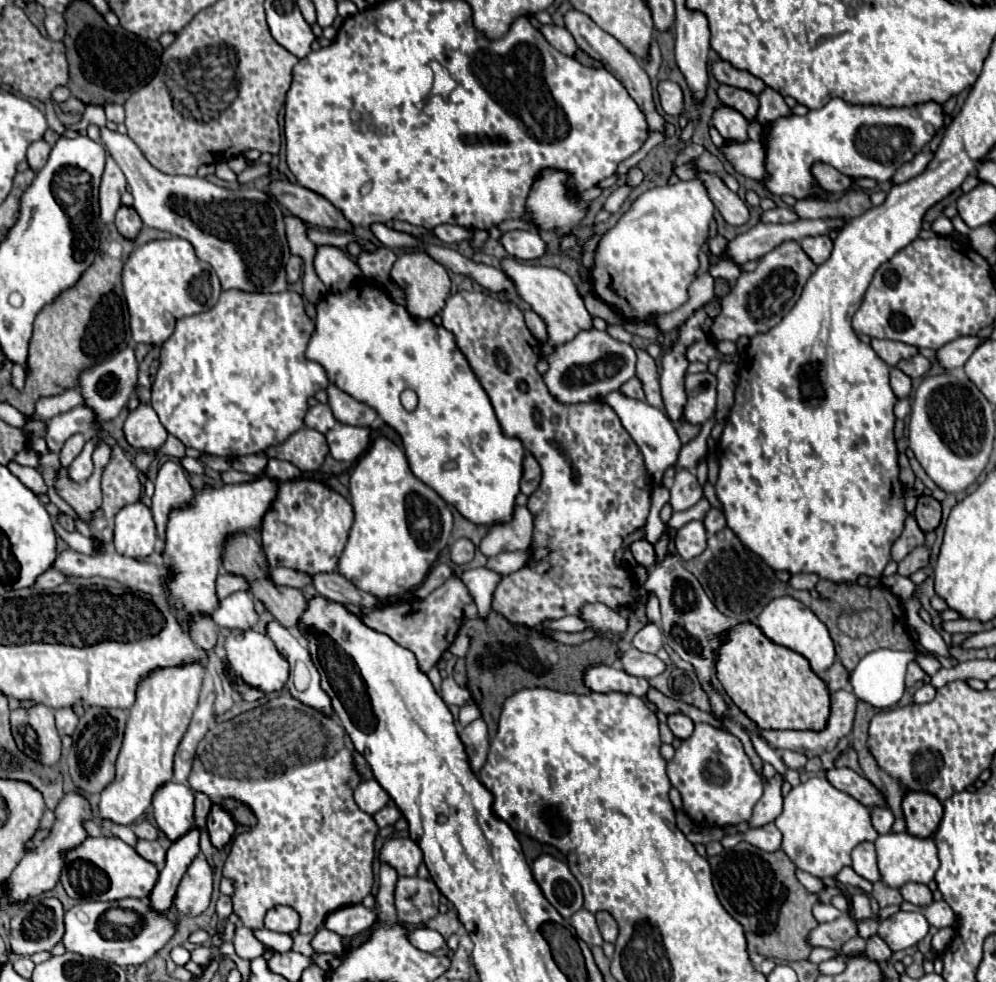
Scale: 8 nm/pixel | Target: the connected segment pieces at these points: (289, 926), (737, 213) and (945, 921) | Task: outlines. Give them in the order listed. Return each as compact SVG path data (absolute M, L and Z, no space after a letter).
M287 905L273 907L265 915L265 929L279 933L295 933L299 929L299 913L295 913L295 909Z
M699 173L699 179L705 183L713 205L729 225L745 225L749 221L747 203L739 199L737 193L729 191L715 173Z
M933 901L931 905L927 905L923 909L923 915L925 919L929 921L929 925L937 927L937 929L943 929L943 927L951 927L953 921L955 921L955 915L951 911L951 907L945 903L945 901Z

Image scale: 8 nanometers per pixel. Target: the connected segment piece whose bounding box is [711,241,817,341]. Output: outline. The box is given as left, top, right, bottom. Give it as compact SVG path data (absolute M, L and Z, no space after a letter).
M787 241L779 249L767 253L759 259L757 269L751 273L741 273L735 287L721 299L721 315L715 319L711 333L715 339L737 341L739 337L755 337L759 333L771 331L797 303L807 277L817 269L817 265L807 257L797 241Z

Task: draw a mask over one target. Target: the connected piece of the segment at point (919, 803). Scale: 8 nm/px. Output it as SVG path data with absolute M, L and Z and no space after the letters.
M905 789L901 809L907 821L907 831L915 837L931 837L943 817L943 805L931 793L915 793Z

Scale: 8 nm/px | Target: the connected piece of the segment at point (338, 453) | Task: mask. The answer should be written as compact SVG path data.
M337 423L335 429L327 431L325 437L327 437L329 453L337 461L353 463L361 457L361 453L369 445L369 429L365 429L365 427Z

